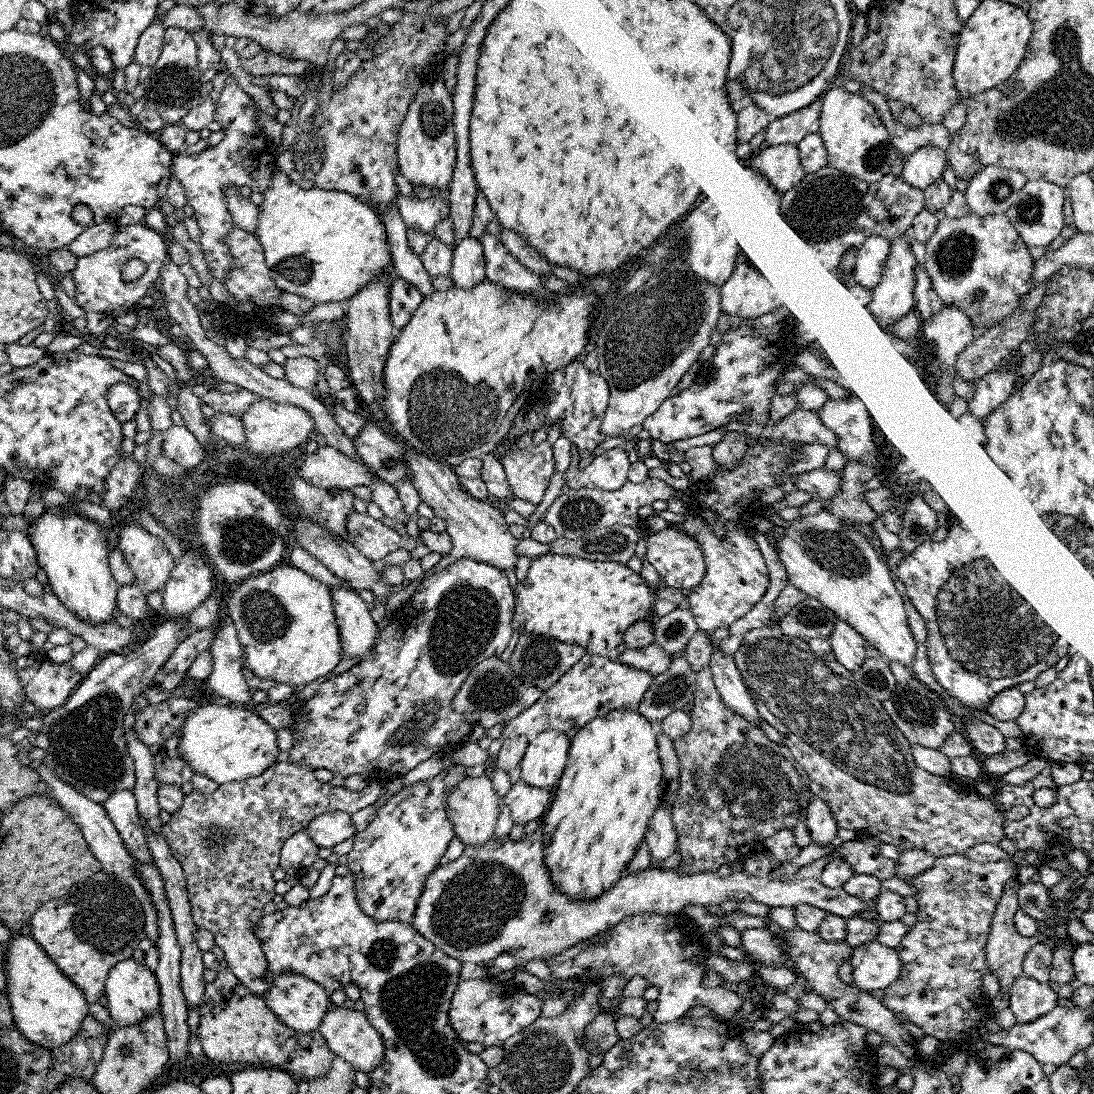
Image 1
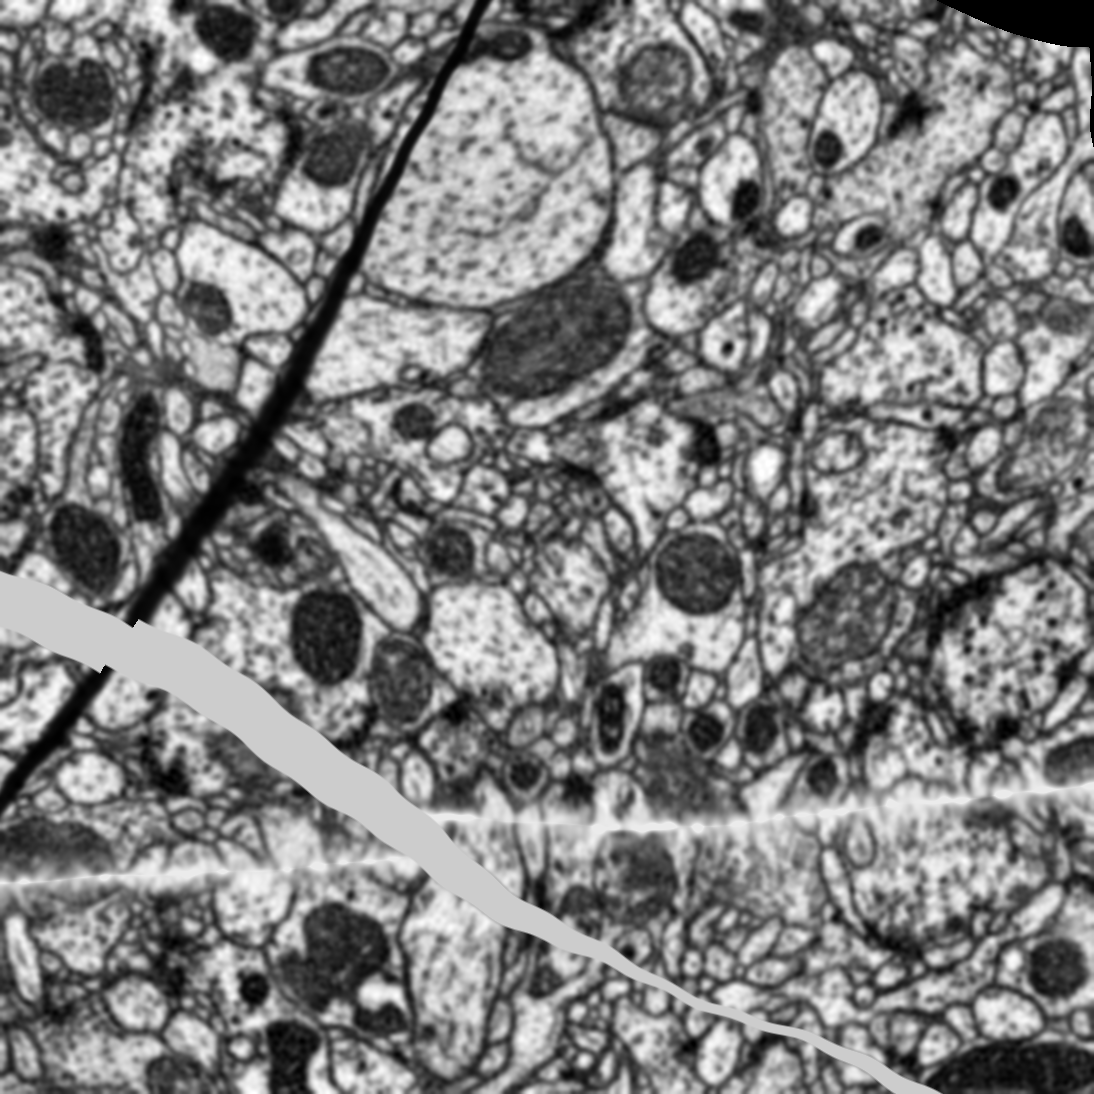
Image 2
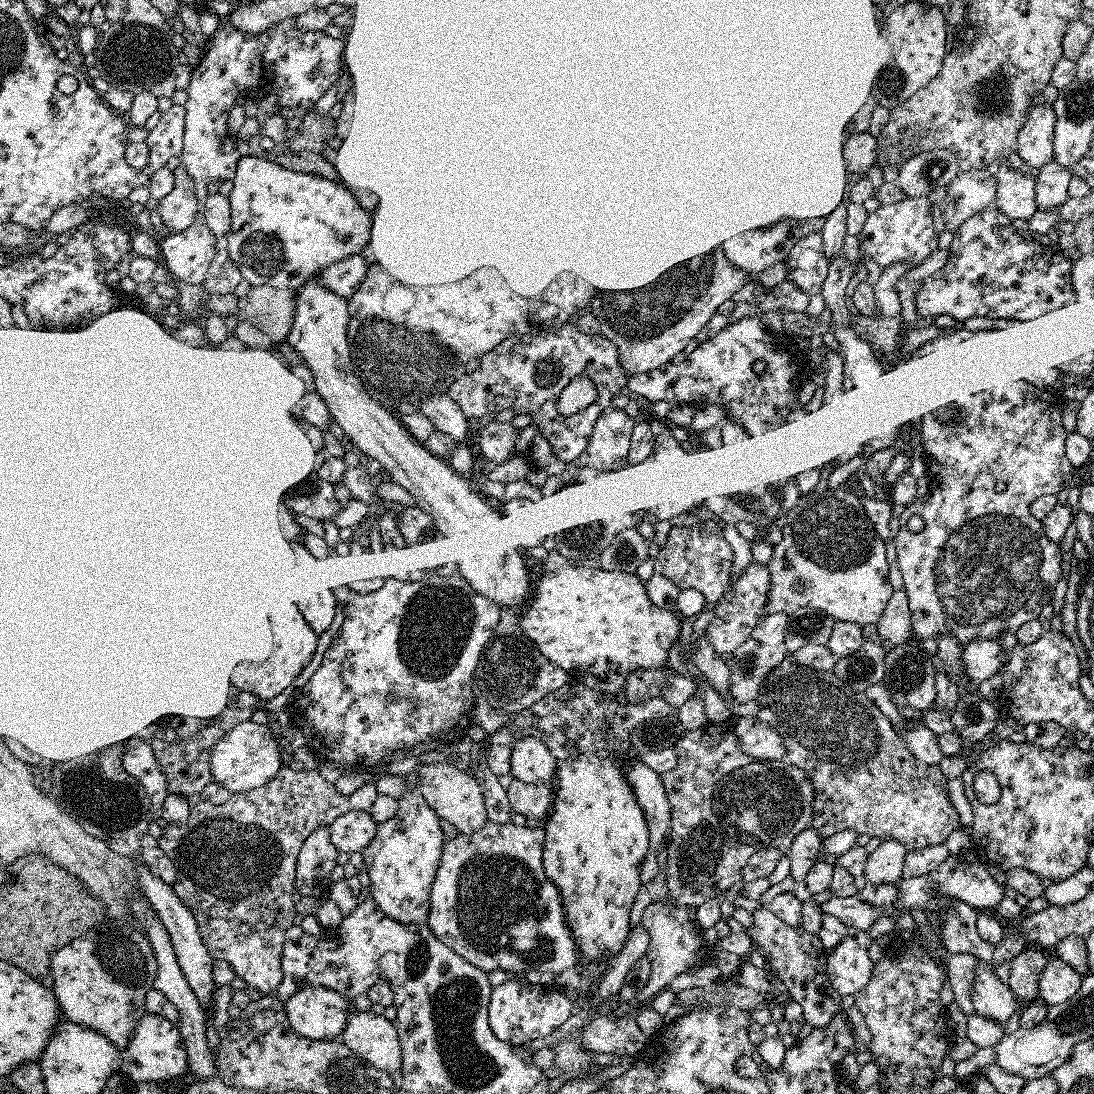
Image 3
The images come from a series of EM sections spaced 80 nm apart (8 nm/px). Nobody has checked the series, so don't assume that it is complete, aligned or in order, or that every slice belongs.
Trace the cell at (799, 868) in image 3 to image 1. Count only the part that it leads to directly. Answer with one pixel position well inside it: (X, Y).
(820, 823)

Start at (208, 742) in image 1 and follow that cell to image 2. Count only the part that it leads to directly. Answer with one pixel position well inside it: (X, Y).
(90, 779)

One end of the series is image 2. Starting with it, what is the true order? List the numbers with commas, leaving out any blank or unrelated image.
2, 3, 1

